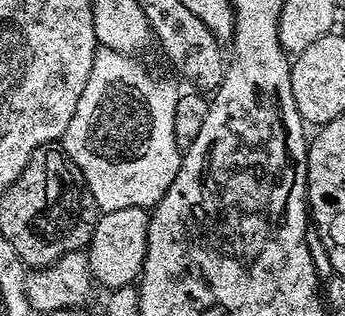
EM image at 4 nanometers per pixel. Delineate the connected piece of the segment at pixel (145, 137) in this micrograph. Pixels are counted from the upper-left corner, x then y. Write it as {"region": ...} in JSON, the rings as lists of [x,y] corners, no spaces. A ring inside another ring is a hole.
{"region":[[[104,47],[98,48],[87,87],[83,87],[75,115],[71,115],[71,123],[67,123],[67,131],[59,142],[65,156],[73,160],[75,167],[79,167],[86,190],[95,199],[98,210],[104,205],[141,209],[141,197],[154,197],[160,201],[162,193],[167,191],[167,187],[171,187],[181,166],[183,153],[178,149],[175,139],[178,90],[173,90],[171,82],[152,77],[137,61],[140,60],[136,56]]]}

